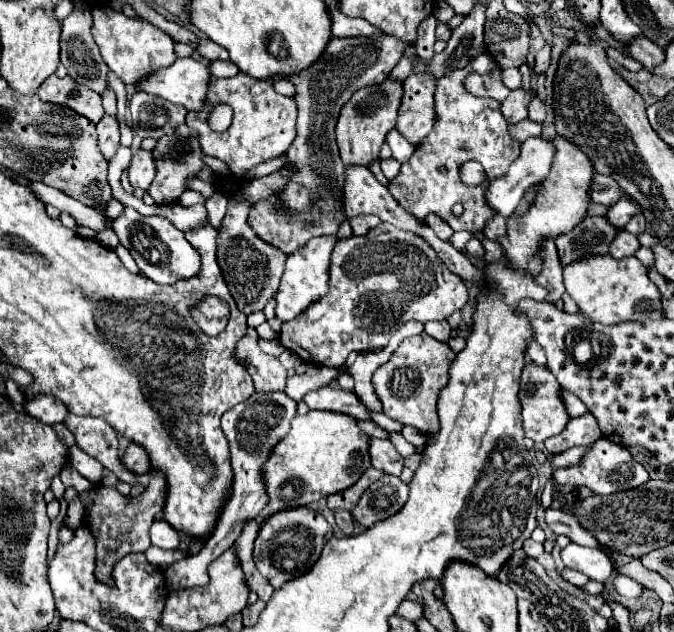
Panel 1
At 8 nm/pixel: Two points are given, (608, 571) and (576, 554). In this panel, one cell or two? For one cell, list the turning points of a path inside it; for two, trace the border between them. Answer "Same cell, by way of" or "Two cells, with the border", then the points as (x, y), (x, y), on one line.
Same cell, by way of (592, 568)

